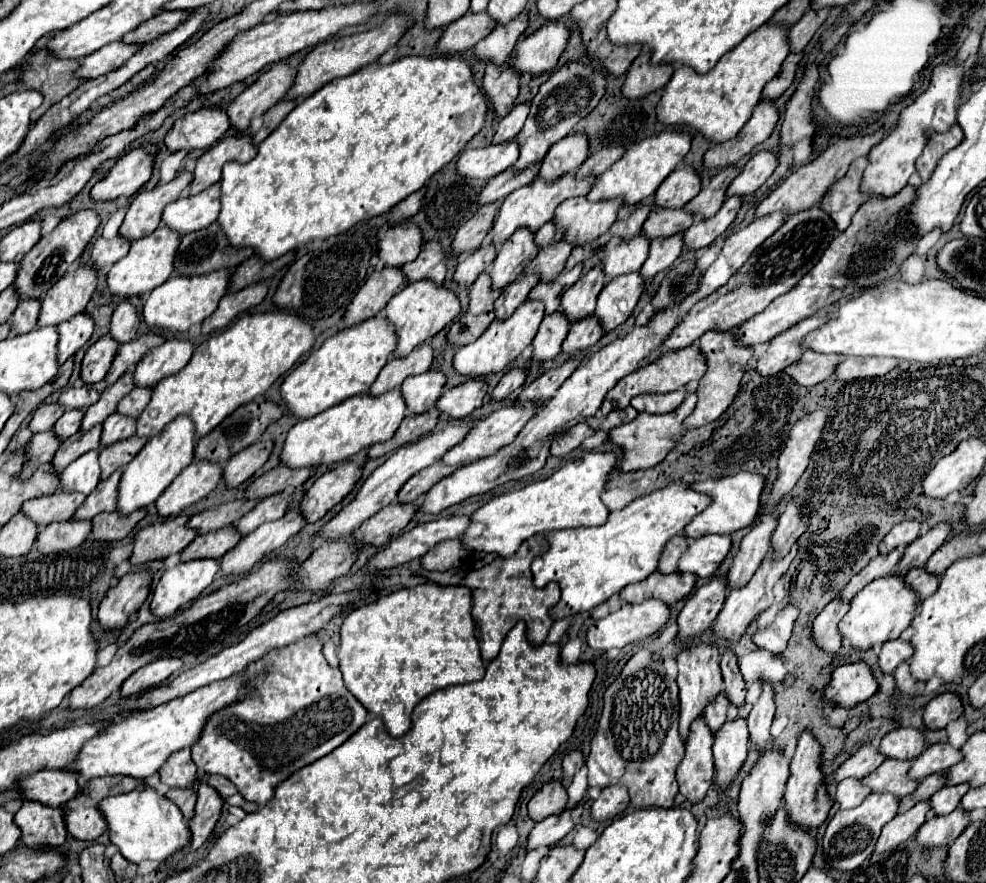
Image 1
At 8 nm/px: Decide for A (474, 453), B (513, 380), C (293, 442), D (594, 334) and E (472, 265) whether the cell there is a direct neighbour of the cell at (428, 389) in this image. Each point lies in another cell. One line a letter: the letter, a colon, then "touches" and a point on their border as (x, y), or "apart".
A: apart
B: apart
C: touches (403, 400)
D: apart
E: apart

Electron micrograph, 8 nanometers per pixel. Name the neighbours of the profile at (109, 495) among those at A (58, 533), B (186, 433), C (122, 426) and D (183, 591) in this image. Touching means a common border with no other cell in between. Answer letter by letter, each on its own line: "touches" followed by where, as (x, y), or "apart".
A: touches (81, 520)
B: touches (117, 488)
C: apart
D: apart

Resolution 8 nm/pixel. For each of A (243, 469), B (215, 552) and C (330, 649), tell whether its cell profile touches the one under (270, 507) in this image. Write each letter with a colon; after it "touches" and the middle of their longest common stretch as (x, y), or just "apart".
A: apart
B: touches (237, 531)
C: apart

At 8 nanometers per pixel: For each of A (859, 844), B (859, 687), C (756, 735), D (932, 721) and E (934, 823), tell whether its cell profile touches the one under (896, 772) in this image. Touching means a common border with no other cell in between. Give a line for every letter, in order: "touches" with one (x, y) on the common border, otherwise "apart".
A: touches (886, 792)
B: apart
C: apart
D: apart
E: apart

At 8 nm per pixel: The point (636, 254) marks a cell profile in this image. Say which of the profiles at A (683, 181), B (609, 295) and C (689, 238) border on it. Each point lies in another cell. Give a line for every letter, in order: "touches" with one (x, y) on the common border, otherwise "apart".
A: apart
B: touches (622, 274)
C: apart

